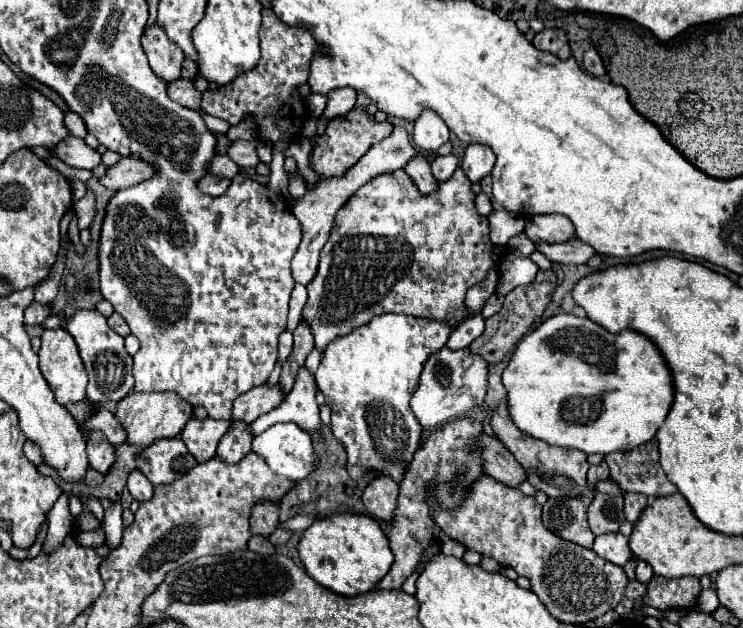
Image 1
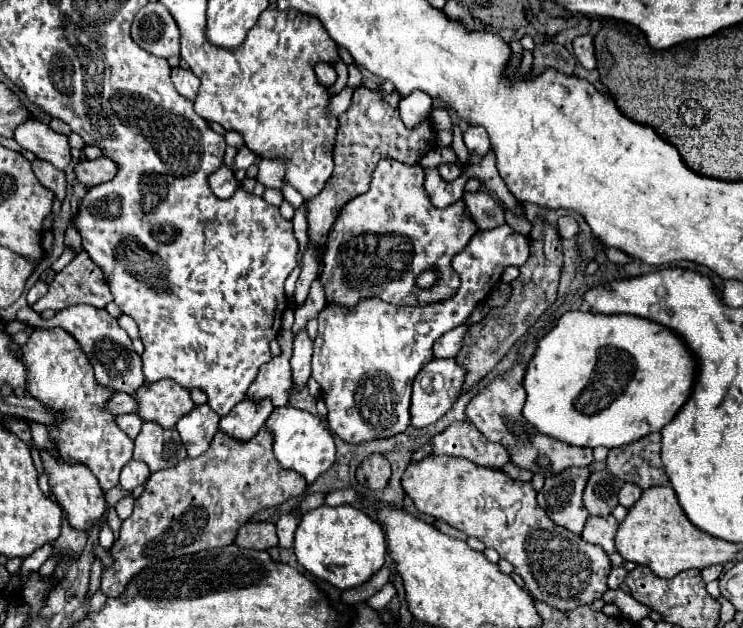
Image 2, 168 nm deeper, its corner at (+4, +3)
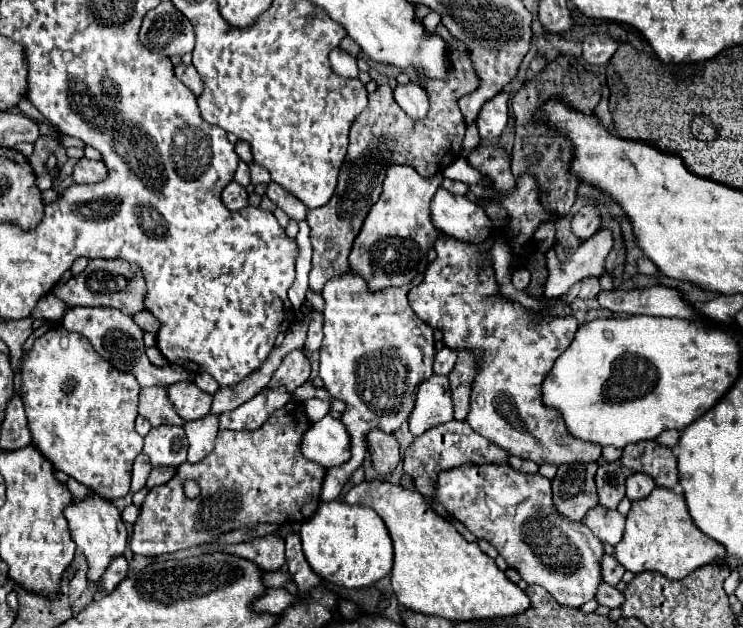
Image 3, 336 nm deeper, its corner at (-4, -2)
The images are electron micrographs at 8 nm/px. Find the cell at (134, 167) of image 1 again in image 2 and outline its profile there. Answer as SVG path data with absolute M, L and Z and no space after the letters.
M101 156L97 160L83 160L75 166L75 176L81 184L85 184L87 188L93 188L97 184L103 184L107 180L111 180L117 172L117 164L107 158L107 156Z

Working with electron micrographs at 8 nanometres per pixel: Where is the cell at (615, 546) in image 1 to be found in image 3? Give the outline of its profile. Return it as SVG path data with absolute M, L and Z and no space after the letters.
M595 505L587 511L587 517L583 521L605 543L617 545L623 537L625 517L615 509L603 509L603 505Z

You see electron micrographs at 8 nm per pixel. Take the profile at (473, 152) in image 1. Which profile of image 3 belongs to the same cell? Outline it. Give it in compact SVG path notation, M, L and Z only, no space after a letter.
M501 91L493 99L489 99L477 117L477 127L483 143L493 143L501 137L505 125L507 125L507 93Z

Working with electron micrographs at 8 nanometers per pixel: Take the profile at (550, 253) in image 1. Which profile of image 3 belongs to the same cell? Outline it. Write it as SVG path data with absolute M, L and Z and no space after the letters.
M439 189L431 201L431 219L439 231L461 241L483 243L491 235L491 219L485 211L467 197L451 195L445 189Z

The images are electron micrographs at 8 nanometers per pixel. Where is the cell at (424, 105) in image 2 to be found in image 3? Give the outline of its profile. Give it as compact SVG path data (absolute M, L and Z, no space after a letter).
M407 83L407 85L397 85L393 89L395 101L399 103L399 107L415 119L421 119L427 115L429 111L429 99L425 89L421 89L421 85L417 83Z

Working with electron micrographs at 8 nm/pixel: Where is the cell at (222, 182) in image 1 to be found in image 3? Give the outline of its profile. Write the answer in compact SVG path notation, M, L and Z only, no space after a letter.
M231 181L231 183L223 189L221 199L223 199L223 205L225 205L227 209L239 211L239 209L243 209L243 207L247 205L247 191L245 191L239 183Z

